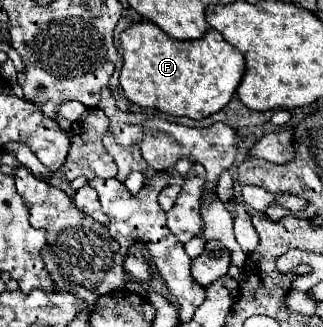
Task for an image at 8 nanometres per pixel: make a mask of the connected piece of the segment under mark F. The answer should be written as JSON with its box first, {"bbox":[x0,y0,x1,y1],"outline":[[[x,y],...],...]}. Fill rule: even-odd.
{"bbox":[120,21,246,119],"outline":[[[140,21],[120,35],[120,45],[124,51],[124,65],[120,71],[124,97],[138,107],[154,107],[164,113],[184,115],[190,119],[204,119],[228,105],[246,69],[240,51],[228,45],[214,29],[208,29],[202,39],[176,41],[170,39],[156,23]]]}

